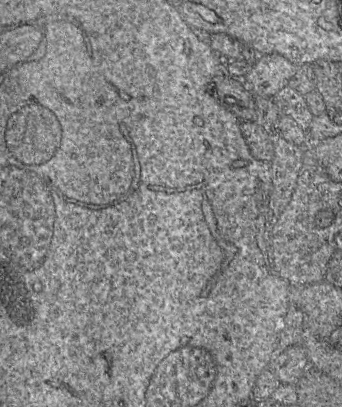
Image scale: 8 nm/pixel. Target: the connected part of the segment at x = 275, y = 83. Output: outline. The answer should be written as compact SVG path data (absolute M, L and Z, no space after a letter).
M278 53L264 54L259 56L241 80L253 95L272 98L288 84L296 67L297 65Z

